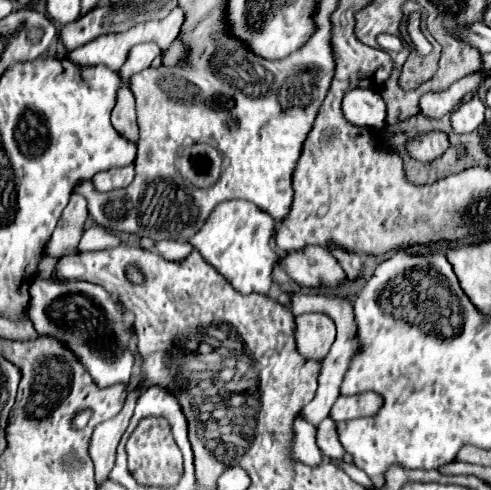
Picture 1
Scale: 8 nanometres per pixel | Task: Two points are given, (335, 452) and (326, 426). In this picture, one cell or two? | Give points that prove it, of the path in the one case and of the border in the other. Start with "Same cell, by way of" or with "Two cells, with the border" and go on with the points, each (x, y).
Same cell, by way of (326, 445)

